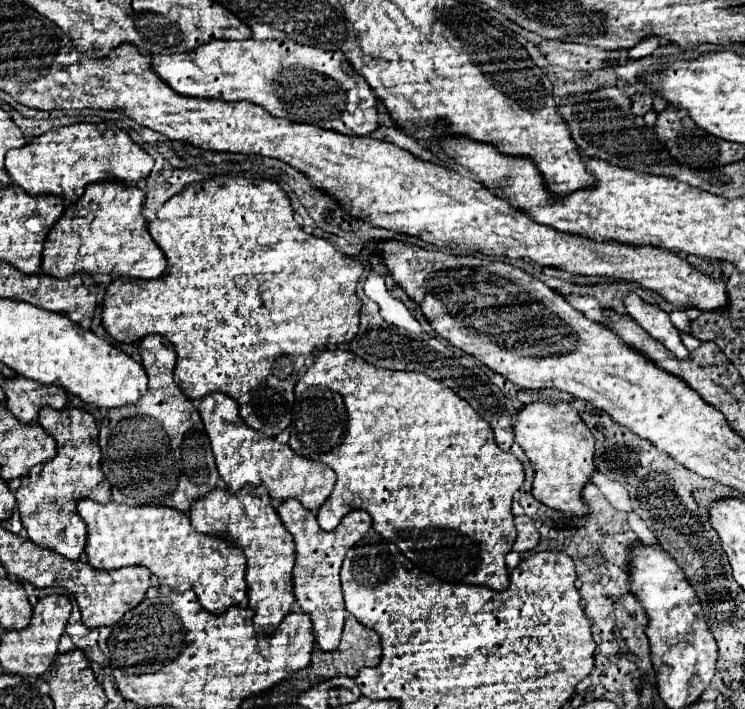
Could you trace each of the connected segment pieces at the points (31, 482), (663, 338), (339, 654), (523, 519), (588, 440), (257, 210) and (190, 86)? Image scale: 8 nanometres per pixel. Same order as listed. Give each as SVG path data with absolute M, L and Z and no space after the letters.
M42 408L38 416L40 426L54 436L58 444L58 456L46 464L34 466L24 484L16 492L22 524L28 538L42 548L50 548L70 560L78 560L86 544L86 524L76 512L76 504L82 498L92 498L94 502L110 502L111 486L106 484L100 466L100 446L98 446L98 426L94 416L84 408Z
M628 294L628 298L624 300L624 306L628 314L636 320L636 324L642 326L654 340L662 342L678 360L688 360L690 352L682 344L680 332L672 326L670 316L664 310L660 310L658 306L646 304L636 294Z
M348 616L340 646L328 654L314 654L310 676L314 680L324 680L330 676L354 678L362 666L378 666L380 656L382 648L378 634L362 626L354 616Z
M516 516L514 524L516 524L516 530L518 530L518 536L516 536L516 542L514 542L512 550L520 552L520 554L530 552L540 540L538 530L534 528L532 520L528 520L528 516Z
M542 398L538 402L522 406L516 412L516 420L512 426L514 442L520 444L534 468L534 498L560 512L584 514L588 508L582 500L582 490L596 466L594 436L582 422L580 414L568 402Z
M214 176L204 182L188 184L182 192L172 196L156 214L154 220L148 222L148 232L154 236L156 244L162 248L166 256L166 272L160 280L132 280L132 278L114 278L110 286L106 288L106 296L102 300L102 326L104 330L116 340L124 344L140 342L146 334L160 334L166 340L170 340L176 348L178 362L176 362L176 384L178 388L190 398L204 398L210 392L224 392L232 396L240 406L242 420L266 436L274 438L278 432L282 432L290 424L292 404L294 404L294 386L298 378L302 376L306 358L324 344L342 344L350 342L358 332L358 296L356 296L356 284L362 276L362 264L342 252L338 252L328 240L306 234L294 220L294 212L290 206L290 198L286 192L272 180L254 180L244 176Z
M214 40L184 54L154 54L152 68L174 92L180 92L182 96L216 98L226 102L246 100L266 108L272 116L322 126L348 136L370 136L380 126L378 98L370 90L368 82L340 52L326 52L314 46L296 44L292 40Z

